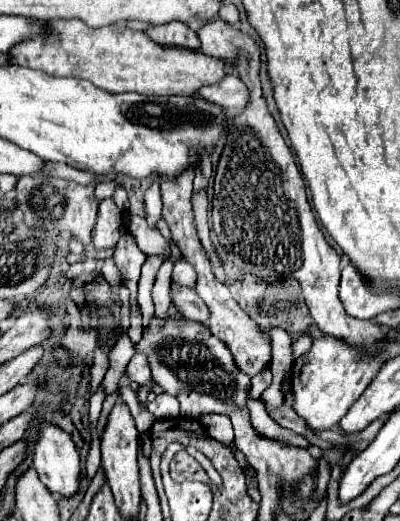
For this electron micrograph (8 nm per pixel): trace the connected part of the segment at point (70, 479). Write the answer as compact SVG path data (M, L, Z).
M37 423L39 433L37 441L33 443L33 467L41 479L41 483L55 495L61 497L73 497L77 495L79 489L79 479L81 479L81 463L79 463L79 453L71 437L61 431L59 427L51 423Z

